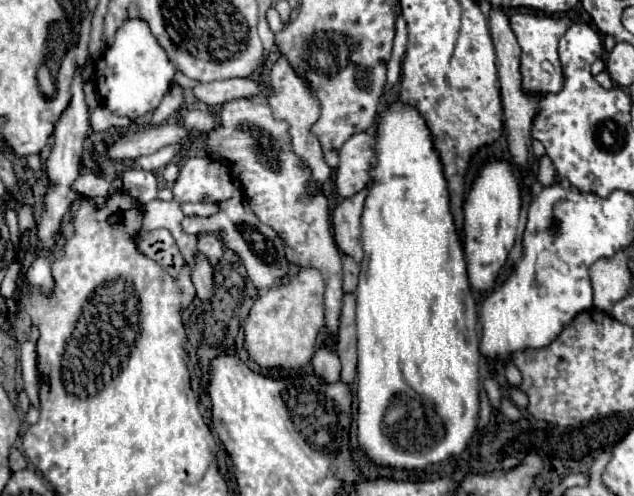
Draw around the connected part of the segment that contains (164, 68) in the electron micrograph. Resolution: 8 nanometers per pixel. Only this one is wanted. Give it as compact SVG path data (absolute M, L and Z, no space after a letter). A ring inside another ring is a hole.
M127 20L115 34L113 46L103 54L95 68L95 84L101 102L115 114L127 118L139 118L149 110L155 110L161 98L171 88L175 66L151 34L147 22Z

